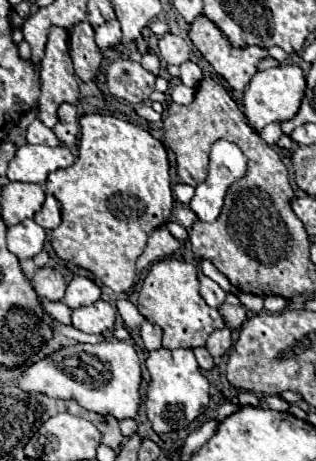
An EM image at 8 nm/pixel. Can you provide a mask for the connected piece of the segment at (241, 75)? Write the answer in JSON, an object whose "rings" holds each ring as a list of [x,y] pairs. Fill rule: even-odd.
{"rings":[[[197,16],[191,24],[189,38],[215,72],[221,74],[233,90],[241,92],[257,72],[259,60],[267,56],[267,50],[257,46],[233,48],[227,38],[223,38],[223,34],[219,34],[219,30],[215,30],[215,26],[211,26],[211,22],[203,16]]]}

